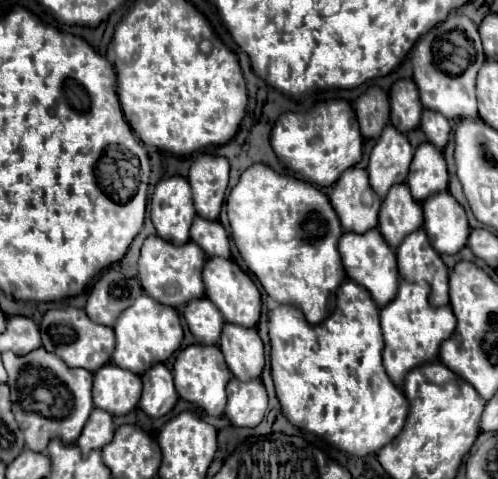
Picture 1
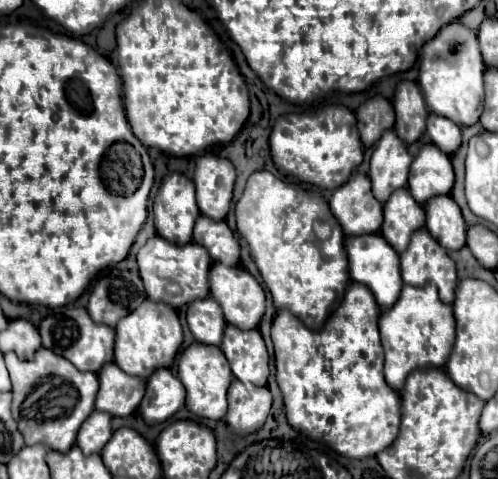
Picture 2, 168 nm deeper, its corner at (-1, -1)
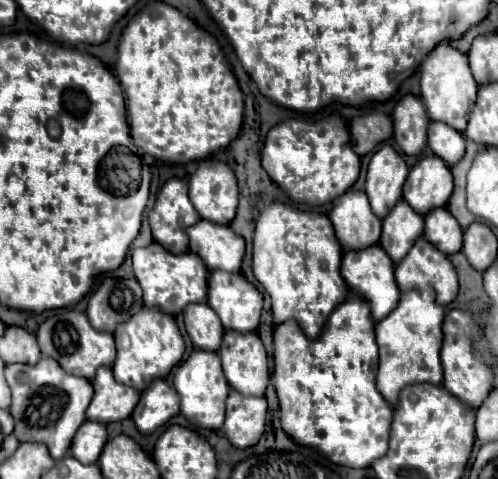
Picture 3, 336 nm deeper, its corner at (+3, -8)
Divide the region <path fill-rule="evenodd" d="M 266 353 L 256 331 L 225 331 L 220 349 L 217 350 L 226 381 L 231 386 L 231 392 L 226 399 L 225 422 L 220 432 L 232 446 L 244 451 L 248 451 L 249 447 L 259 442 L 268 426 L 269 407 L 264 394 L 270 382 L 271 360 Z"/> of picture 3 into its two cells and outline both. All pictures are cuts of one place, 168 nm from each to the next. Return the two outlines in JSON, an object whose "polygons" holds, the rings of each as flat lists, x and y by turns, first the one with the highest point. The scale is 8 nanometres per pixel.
{"polygons":[[[225,331,217,354,220,357,226,381,228,381,231,389,244,396,264,397,266,387,270,382,271,369,271,360,266,353,264,344,256,331,247,333]],[[231,389,220,432,232,446,248,451,259,442,268,426,269,407,266,401,264,397,244,396]]]}

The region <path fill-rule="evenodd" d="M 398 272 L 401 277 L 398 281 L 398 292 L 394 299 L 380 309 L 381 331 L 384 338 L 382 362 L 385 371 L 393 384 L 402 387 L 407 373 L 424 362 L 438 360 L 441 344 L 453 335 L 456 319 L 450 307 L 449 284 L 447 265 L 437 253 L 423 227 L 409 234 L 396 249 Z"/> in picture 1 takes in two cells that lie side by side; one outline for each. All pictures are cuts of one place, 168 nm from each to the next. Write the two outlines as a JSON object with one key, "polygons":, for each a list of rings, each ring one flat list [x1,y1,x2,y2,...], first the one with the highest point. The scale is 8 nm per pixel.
{"polygons":[[[423,227,409,234,402,241,402,244,396,249,396,260,398,272,402,279,408,281,425,281,430,287,430,303,434,307,450,305,449,284,447,265,443,263,443,259,437,253,436,249,429,240]],[[398,281,394,299,380,309,381,331,384,338,382,362,393,384,402,387,407,373,424,362,438,360,441,344,453,335,456,319,448,306,434,307,430,303,430,287,425,281]]]}

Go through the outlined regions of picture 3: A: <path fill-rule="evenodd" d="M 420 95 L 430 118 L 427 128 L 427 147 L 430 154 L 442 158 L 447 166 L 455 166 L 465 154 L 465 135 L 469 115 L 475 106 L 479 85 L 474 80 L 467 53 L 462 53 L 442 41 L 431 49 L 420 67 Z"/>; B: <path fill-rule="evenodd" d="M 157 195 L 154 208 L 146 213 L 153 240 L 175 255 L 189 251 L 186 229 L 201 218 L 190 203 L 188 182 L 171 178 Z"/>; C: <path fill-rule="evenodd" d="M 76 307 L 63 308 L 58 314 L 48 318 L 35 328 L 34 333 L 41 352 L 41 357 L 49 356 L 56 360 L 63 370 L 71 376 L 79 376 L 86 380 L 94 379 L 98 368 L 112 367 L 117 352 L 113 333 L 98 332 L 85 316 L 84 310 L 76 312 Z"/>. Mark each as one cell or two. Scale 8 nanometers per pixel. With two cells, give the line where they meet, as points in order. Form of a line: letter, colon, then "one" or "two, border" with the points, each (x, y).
A: two, border (431, 121), (443, 121), (462, 133)
B: one
C: one

